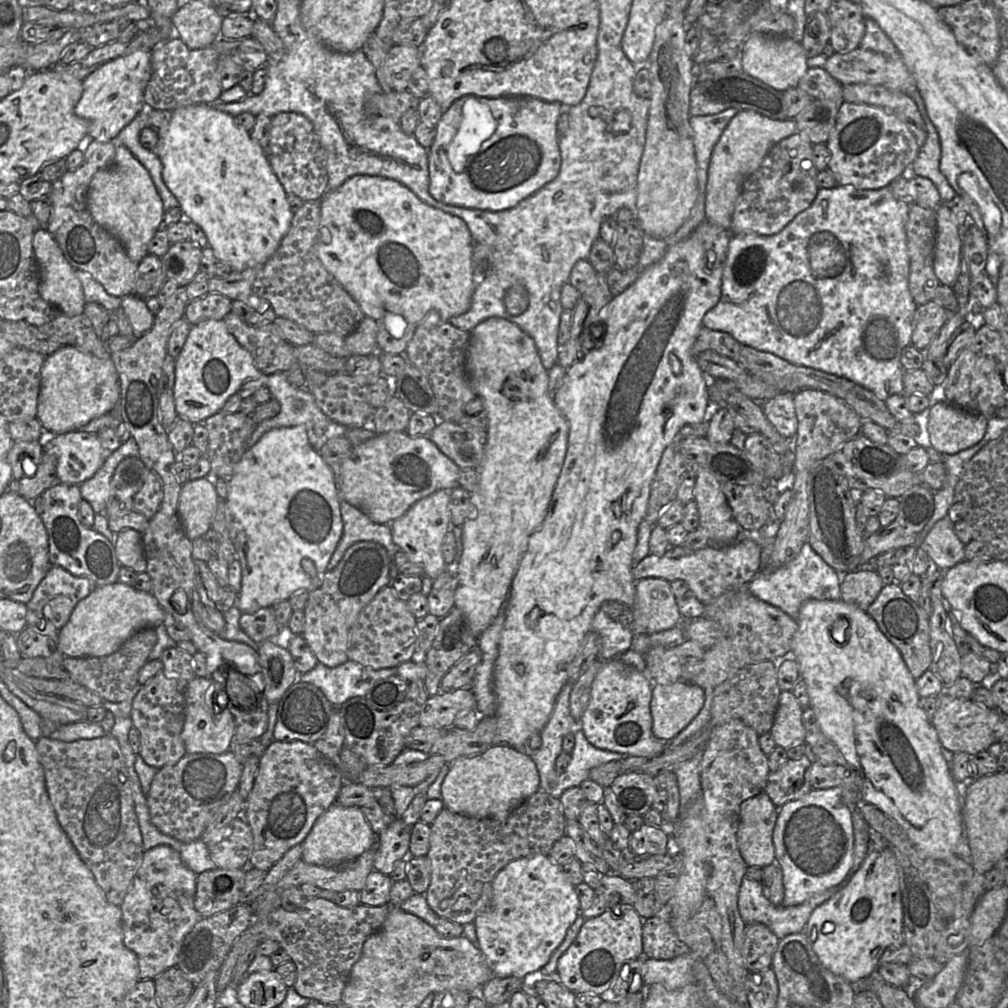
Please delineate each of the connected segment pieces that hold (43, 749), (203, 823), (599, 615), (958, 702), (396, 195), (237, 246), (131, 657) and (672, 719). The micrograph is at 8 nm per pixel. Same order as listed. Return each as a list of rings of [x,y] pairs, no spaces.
[[[111,735],[73,742],[40,737],[35,744],[59,824],[93,873],[107,901],[121,906],[145,850],[131,781],[118,741]]]
[[[228,750],[222,754],[185,754],[176,764],[158,769],[146,795],[152,824],[184,843],[200,839],[220,807],[238,789],[242,768],[234,753]]]
[[[600,607],[593,618],[592,630],[600,637],[599,660],[618,657],[623,663],[645,672],[643,655],[630,648],[633,637],[630,626],[624,626],[618,620],[609,618]]]
[[[945,693],[938,695],[938,707],[932,719],[941,745],[953,752],[966,752],[973,756],[998,742],[994,728],[1001,720],[1002,714],[998,709],[988,709],[985,706],[975,704],[969,699],[960,699]]]
[[[355,175],[345,181],[335,190],[330,190],[320,200],[321,219],[319,231],[315,241],[315,254],[320,259],[326,270],[342,285],[342,287],[359,304],[366,317],[380,320],[386,312],[401,315],[408,323],[415,326],[422,324],[431,312],[439,313],[440,323],[449,322],[452,317],[464,314],[471,306],[472,296],[476,287],[472,252],[474,240],[467,224],[458,216],[449,214],[440,209],[429,206],[417,197],[402,183],[381,177],[369,175]]]
[[[194,104],[183,106],[171,111],[169,129],[164,137],[159,139],[156,149],[150,150],[155,153],[163,164],[162,178],[170,192],[175,196],[181,205],[183,212],[191,219],[192,222],[199,225],[205,233],[209,247],[218,261],[228,264],[233,272],[240,272],[247,268],[255,267],[265,263],[278,249],[281,240],[287,234],[294,213],[291,211],[287,202],[287,194],[274,174],[266,151],[261,148],[250,136],[250,133],[235,122],[235,117],[219,111],[209,104]]]
[[[147,627],[134,633],[117,651],[102,657],[65,657],[63,667],[78,684],[97,693],[106,701],[119,703],[127,699],[138,684],[140,670],[148,661],[157,643],[155,627]]]
[[[679,680],[671,684],[653,683],[650,700],[652,733],[670,740],[697,715],[704,703],[704,689]]]

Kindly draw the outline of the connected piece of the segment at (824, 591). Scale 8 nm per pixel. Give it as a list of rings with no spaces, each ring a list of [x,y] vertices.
[[[807,541],[793,560],[776,569],[760,570],[746,588],[755,597],[796,619],[802,604],[807,600],[840,600],[842,575],[829,566]]]

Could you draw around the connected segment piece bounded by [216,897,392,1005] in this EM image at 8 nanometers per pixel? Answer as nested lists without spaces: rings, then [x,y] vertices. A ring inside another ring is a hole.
[[[314,897],[306,899],[304,905],[296,911],[290,912],[280,906],[271,911],[265,918],[254,918],[252,924],[235,941],[220,968],[216,987],[218,994],[231,984],[236,964],[247,950],[249,941],[263,942],[271,939],[288,953],[291,961],[296,965],[297,978],[293,987],[299,995],[325,1005],[341,1002],[341,995],[349,979],[351,968],[360,958],[364,942],[380,929],[391,906],[390,903],[382,906],[368,906],[360,903],[355,907],[346,908],[327,899]]]

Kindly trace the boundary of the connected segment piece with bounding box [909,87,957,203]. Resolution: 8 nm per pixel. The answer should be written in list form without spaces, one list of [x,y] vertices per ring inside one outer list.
[[[916,87],[909,97],[915,102],[927,131],[926,140],[909,171],[915,176],[930,179],[937,187],[942,203],[953,202],[957,193],[940,171],[941,146],[937,130],[928,117],[925,103]]]

